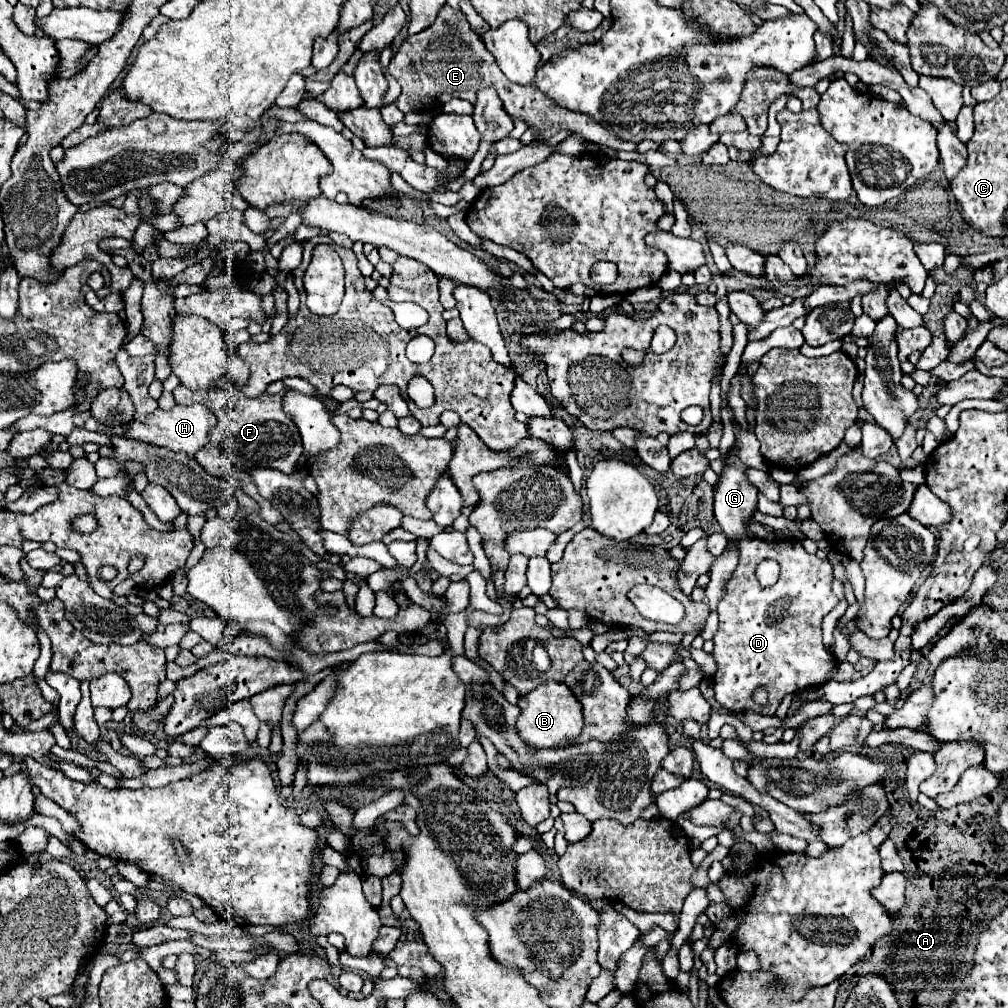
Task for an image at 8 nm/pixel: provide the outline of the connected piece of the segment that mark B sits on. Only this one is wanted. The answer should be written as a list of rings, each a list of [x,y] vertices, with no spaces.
[[[546,681],[532,689],[526,695],[520,695],[518,699],[520,717],[516,721],[516,731],[524,739],[528,747],[534,749],[548,749],[548,747],[562,747],[564,743],[570,743],[576,739],[582,731],[584,719],[582,719],[582,707],[578,699],[572,695],[572,691],[558,681]]]

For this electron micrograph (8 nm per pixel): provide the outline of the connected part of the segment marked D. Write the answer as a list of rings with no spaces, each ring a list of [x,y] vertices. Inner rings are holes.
[[[744,539],[738,547],[740,563],[718,603],[720,629],[712,651],[718,669],[712,677],[712,689],[716,701],[728,711],[742,713],[752,709],[762,715],[774,715],[784,695],[822,685],[836,663],[822,643],[820,629],[824,615],[838,605],[838,597],[830,589],[832,565],[828,559],[806,553],[796,539]],[[764,559],[776,559],[780,565],[780,579],[772,587],[760,587],[754,577],[758,563]],[[756,687],[768,691],[766,705],[754,703],[752,693]]]

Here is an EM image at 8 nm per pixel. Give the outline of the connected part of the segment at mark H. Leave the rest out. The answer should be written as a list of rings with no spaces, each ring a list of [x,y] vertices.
[[[174,405],[170,411],[162,411],[162,409],[156,409],[152,415],[146,417],[144,423],[136,421],[136,419],[130,419],[130,421],[120,421],[116,415],[106,419],[106,421],[100,421],[104,427],[108,429],[114,429],[114,427],[126,427],[126,433],[122,433],[122,437],[126,439],[138,439],[138,441],[144,441],[144,443],[154,443],[154,445],[164,445],[168,449],[174,449],[174,451],[184,451],[188,453],[188,457],[194,457],[194,453],[198,449],[202,449],[206,443],[208,443],[208,431],[210,427],[214,427],[216,423],[216,417],[210,413],[210,409],[206,409],[204,405]]]

